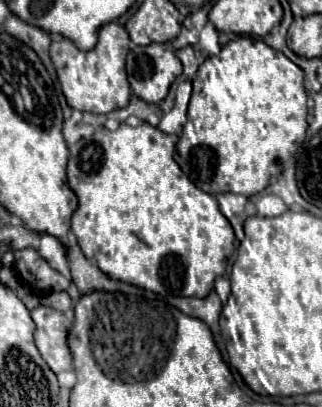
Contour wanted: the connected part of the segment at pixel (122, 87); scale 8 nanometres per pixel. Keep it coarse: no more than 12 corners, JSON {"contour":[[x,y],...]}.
{"contour":[[105,24],[93,50],[51,42],[67,104],[109,114],[125,108],[129,34]]}

